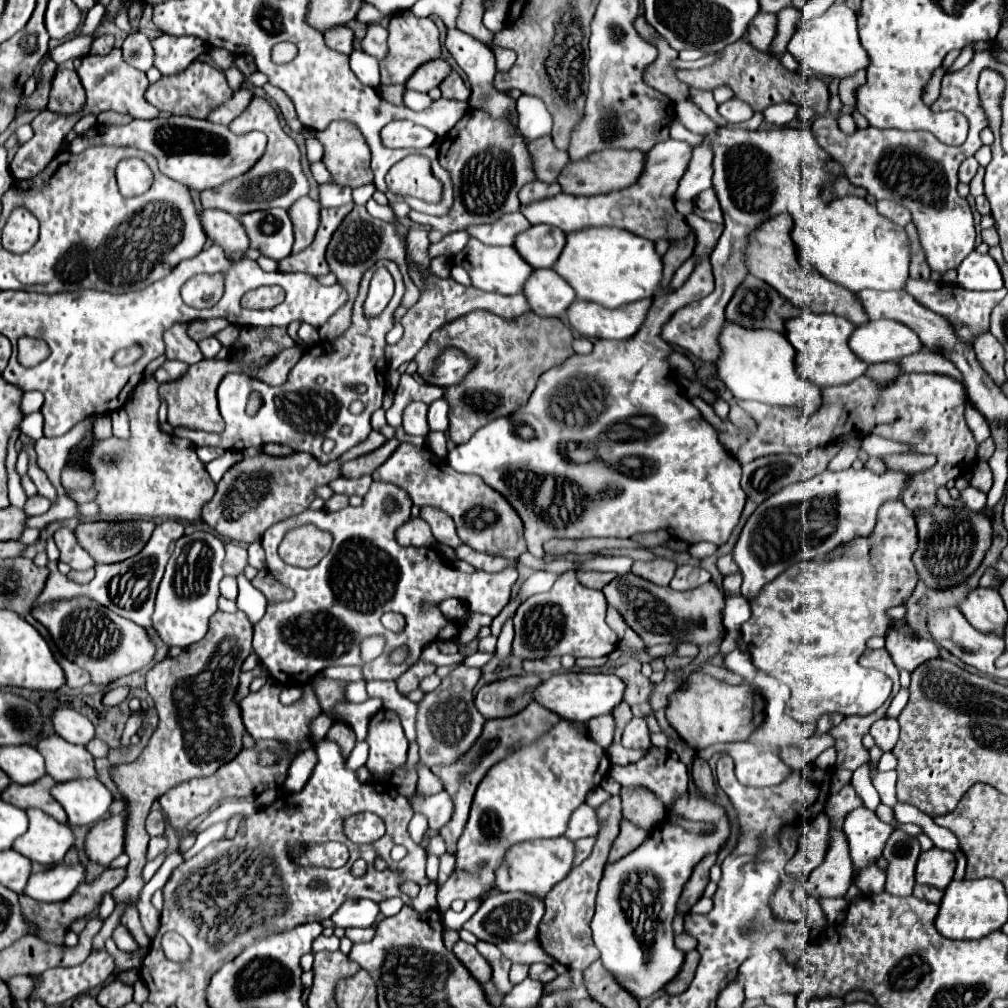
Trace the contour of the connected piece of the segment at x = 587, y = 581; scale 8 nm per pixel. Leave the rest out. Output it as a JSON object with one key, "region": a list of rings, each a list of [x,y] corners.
{"region":[[[590,570],[590,572],[578,572],[578,580],[588,586],[588,588],[594,588],[594,590],[602,590],[606,584],[610,584],[614,578],[618,578],[618,574],[614,572],[596,572],[596,570]]]}

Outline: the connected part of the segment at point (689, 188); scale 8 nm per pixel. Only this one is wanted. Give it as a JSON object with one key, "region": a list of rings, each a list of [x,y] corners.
{"region":[[[702,142],[694,148],[690,166],[680,180],[676,200],[696,200],[704,190],[712,188],[712,148]]]}

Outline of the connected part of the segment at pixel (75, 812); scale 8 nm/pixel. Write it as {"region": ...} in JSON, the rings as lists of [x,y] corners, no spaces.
{"region":[[[70,780],[54,786],[52,796],[62,804],[72,826],[92,826],[106,818],[114,798],[100,780]]]}

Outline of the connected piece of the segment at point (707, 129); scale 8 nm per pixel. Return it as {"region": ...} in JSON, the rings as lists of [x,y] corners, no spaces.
{"region":[[[684,100],[684,102],[680,102],[678,106],[676,106],[676,112],[678,112],[678,116],[682,118],[682,124],[690,130],[690,132],[694,132],[694,134],[698,134],[698,136],[710,136],[718,126],[716,126],[716,122],[714,120],[710,120],[710,116],[706,116],[700,108],[696,108],[692,102],[688,102],[688,100]]]}

